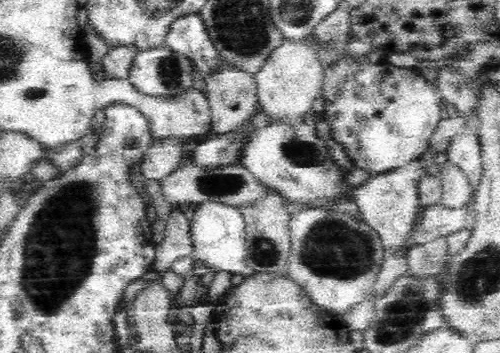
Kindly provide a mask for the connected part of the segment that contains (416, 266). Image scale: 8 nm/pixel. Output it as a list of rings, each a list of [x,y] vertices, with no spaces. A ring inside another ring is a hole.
[[[438,236],[434,240],[412,247],[407,256],[407,272],[415,273],[415,276],[440,274],[449,263],[447,248],[446,236]]]

